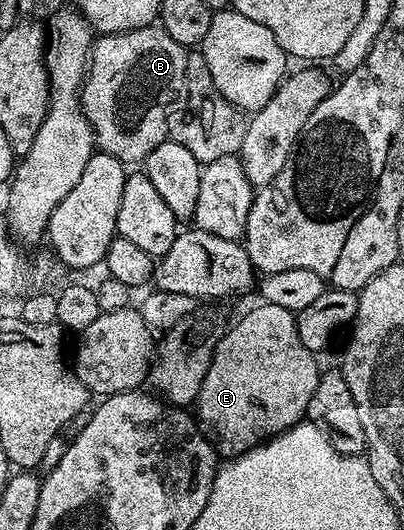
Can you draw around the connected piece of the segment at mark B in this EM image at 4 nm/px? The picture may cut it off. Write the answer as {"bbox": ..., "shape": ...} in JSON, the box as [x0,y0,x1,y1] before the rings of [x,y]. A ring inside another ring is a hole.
{"bbox":[81,24,186,164],"shape":[[[157,24],[118,34],[102,34],[94,41],[89,51],[89,69],[81,86],[81,111],[91,124],[93,140],[100,153],[115,156],[126,164],[141,164],[150,152],[163,144],[169,132],[170,113],[185,89],[186,53],[186,47],[175,44]]]}

